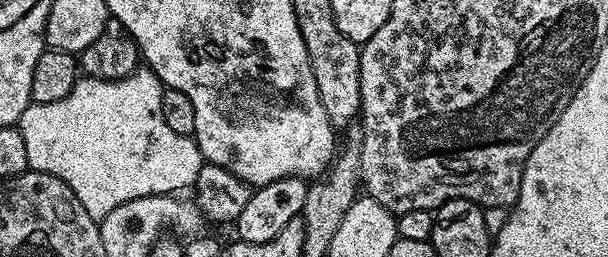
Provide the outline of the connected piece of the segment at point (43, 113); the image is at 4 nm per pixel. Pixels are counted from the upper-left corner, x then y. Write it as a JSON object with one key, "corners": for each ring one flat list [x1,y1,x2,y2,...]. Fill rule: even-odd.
{"corners":[[138,67,131,75,127,75,118,81,104,81,98,77,82,76,75,83,75,87,71,87,71,95,67,95,63,99,55,99,55,103,43,103,42,105,31,103,23,111,19,122,19,128,23,135,23,144,27,146,29,169,34,173,46,173,63,179,63,183,67,183,67,187,71,187,71,191,75,191,75,199,79,199,79,203,83,203,83,211,87,211,87,215,91,215,94,219,111,215,111,211,115,211,115,207,123,207,123,203,131,203,131,199,173,195,178,192,176,189,185,189,188,185,189,188,196,186,197,176,203,164,201,149,193,137,180,137,175,135,175,131,171,131,171,127,167,127,161,110,162,88,161,80,153,74,152,69]]}

